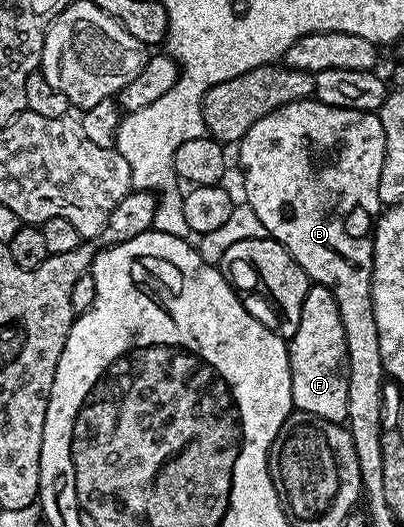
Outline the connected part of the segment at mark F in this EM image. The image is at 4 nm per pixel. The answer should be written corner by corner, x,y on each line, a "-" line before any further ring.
312,285
307,291
305,305
301,305
301,321
297,325
297,333
289,341
289,365
291,366
291,401
296,411
313,413
313,417
321,417
325,421
346,424
349,409
349,353
345,349
345,325
341,325
341,309
337,309
337,301
328,287

